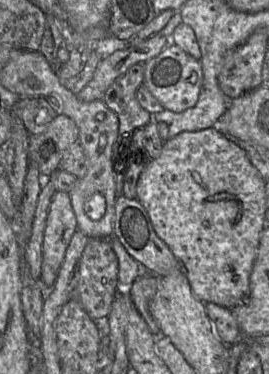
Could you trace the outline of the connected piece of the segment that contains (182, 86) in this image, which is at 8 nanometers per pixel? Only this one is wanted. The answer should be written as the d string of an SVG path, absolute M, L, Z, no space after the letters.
M169 43L159 55L151 58L144 66L143 83L164 109L183 112L196 104L203 82L200 60L192 57L174 43Z

